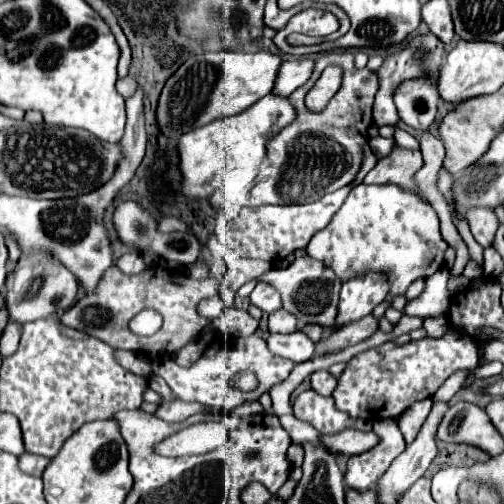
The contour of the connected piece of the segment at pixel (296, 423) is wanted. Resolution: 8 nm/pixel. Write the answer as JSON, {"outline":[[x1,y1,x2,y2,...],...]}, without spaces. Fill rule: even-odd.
{"outline":[[293,414,279,416,279,420,281,420,283,428,289,432,291,440,293,440,295,444,301,444,301,442,313,442,313,444,321,446,319,438,317,438,317,436,319,436,319,432,315,432,315,428,311,428,311,424,297,420]]}

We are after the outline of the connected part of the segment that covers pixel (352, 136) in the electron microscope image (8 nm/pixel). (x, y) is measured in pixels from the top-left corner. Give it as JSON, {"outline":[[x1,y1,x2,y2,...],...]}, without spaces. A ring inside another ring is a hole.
{"outline":[[325,52,315,62,311,58,293,58,283,62,279,66,275,88,271,90,271,94,289,96,293,92,289,100,297,116,291,122,291,126,283,128,279,136,273,136,267,142,265,164,261,164,255,186,249,192,247,206,305,204,351,184,361,166,363,144,367,142,367,128,373,124,371,112,377,90,379,90,377,74,367,68,357,70,353,64,353,54,349,52],[331,64,343,68,345,72,343,86,339,88,339,92,333,96,333,100,323,112,313,114,303,104,305,94,321,76,321,72]]}

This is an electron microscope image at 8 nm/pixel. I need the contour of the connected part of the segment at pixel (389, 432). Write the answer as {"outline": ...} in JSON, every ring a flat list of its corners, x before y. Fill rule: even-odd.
{"outline":[[373,420,371,430,379,436,379,444,363,454,349,456,345,484,353,490,367,490,387,472,391,462,405,450,405,440,395,420]]}

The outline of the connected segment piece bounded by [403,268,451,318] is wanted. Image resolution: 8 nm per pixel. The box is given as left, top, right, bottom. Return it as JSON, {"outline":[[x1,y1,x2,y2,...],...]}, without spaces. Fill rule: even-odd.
{"outline":[[441,268,439,272,427,276,423,292,405,304,403,314,419,318,445,316,451,304,451,292,447,290,447,276,449,276,447,268]]}

